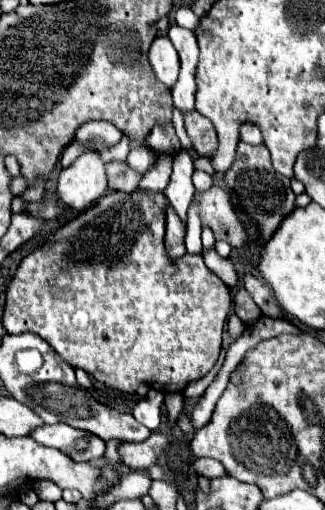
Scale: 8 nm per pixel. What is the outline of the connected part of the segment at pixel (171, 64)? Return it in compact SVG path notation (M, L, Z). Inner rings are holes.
M158 35L150 47L150 65L156 75L156 79L172 89L178 81L180 71L180 59L172 45L172 41L166 35Z

